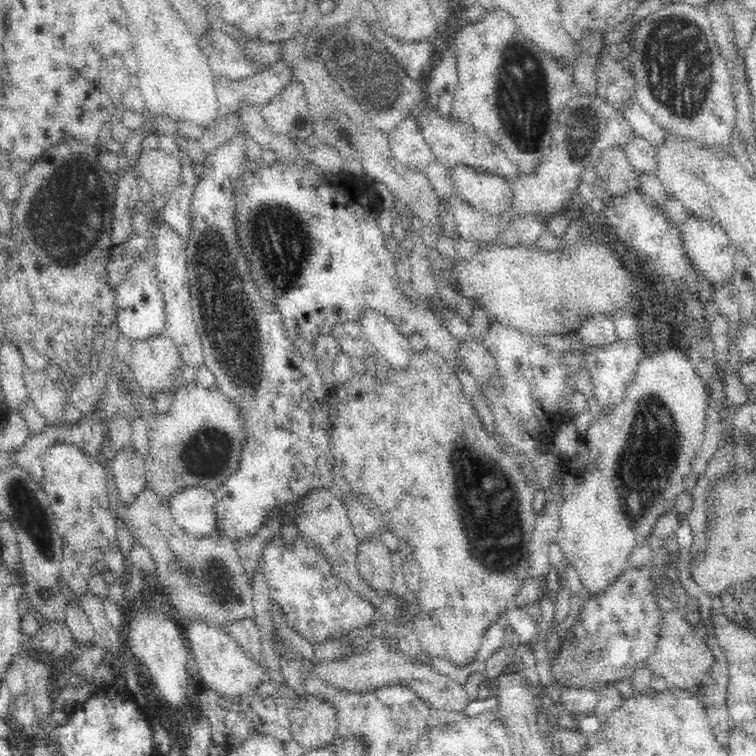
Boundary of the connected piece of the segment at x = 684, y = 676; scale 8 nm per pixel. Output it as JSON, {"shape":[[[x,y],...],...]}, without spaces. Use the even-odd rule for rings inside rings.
{"shape":[[[678,617],[668,620],[662,628],[662,638],[657,642],[656,650],[645,664],[655,677],[667,679],[669,687],[690,692],[702,688],[703,676],[712,668],[714,656],[706,647],[706,642],[696,635],[693,625]]]}

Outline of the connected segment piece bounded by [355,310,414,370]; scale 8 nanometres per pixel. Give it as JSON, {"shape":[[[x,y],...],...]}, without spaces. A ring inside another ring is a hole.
{"shape":[[[362,310],[362,316],[355,322],[361,331],[359,341],[373,346],[376,356],[390,367],[408,370],[414,351],[411,350],[407,337],[399,332],[391,320],[375,311]]]}

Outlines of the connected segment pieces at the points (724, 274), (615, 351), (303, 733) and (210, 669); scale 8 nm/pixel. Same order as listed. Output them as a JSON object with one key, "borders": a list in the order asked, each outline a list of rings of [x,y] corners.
{"borders":[[[[692,216],[686,218],[682,226],[681,242],[685,255],[713,290],[724,286],[734,270],[734,248],[724,236],[720,224]]],[[[618,339],[613,343],[596,345],[581,352],[583,367],[591,376],[594,386],[592,394],[606,411],[611,411],[624,398],[628,385],[636,378],[642,356],[644,350],[638,339]]],[[[317,693],[299,695],[291,705],[289,718],[293,740],[305,752],[325,748],[340,730],[338,707]]],[[[189,621],[186,629],[188,638],[191,663],[193,664],[193,674],[196,684],[200,688],[215,690],[218,694],[226,698],[244,698],[248,694],[246,690],[254,690],[257,686],[267,680],[265,667],[250,658],[243,650],[237,640],[229,635],[224,627],[214,626],[205,621]]]]}

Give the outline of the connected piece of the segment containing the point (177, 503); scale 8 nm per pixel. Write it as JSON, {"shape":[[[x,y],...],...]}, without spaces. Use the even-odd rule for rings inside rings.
{"shape":[[[204,487],[185,488],[172,498],[172,516],[176,518],[178,526],[190,522],[190,516],[194,518],[194,530],[184,528],[186,534],[194,534],[198,538],[210,536],[214,532],[214,524],[217,524],[216,505],[217,498],[213,491]]]}

